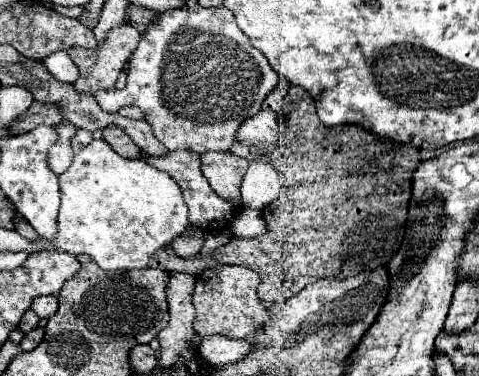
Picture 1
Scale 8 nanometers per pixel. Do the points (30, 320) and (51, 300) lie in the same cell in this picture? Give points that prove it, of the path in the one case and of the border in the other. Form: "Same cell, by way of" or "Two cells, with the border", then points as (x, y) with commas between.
Two cells, with the border (31, 308), (33, 311), (35, 311), (35, 313), (37, 313), (37, 315), (40, 318)

